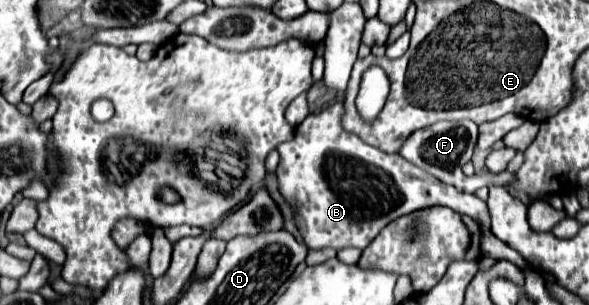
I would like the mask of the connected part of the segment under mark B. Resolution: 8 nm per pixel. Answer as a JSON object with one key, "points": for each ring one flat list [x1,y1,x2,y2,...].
{"points":[[341,102,331,104,319,114,309,114,297,126,295,138,291,142,277,146,277,152,281,156,281,162,275,172,279,182,279,192,291,204,297,230,303,236,303,242,311,250,321,250,321,248,341,250,347,246,363,250,391,220,427,206,449,206,459,214,471,216,485,230,489,230,489,210,483,200,443,184,423,168,407,162,401,154,383,154,377,148,365,144,357,134,351,134,341,126,341,118,343,118,343,104]]}

